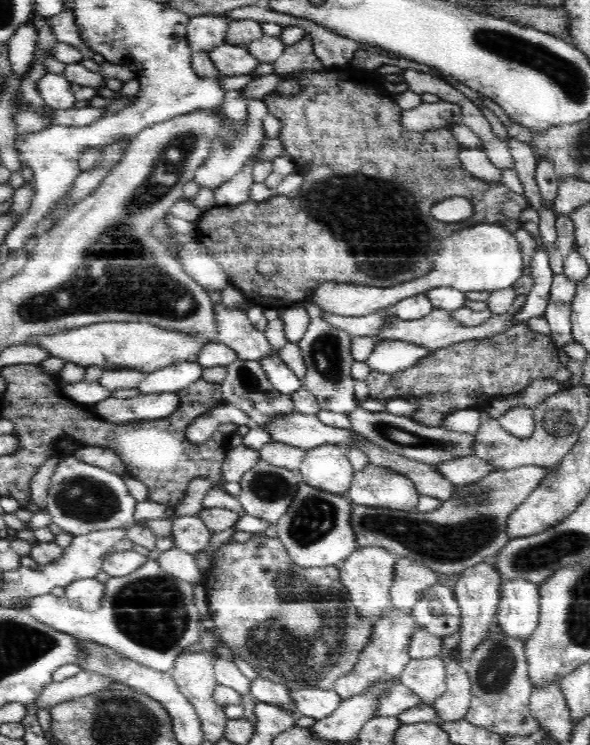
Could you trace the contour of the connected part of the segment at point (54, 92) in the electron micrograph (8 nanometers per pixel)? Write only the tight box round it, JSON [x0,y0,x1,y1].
[35,72,78,110]

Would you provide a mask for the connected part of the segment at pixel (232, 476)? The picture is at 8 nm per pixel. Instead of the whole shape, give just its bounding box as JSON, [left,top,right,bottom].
[221,444,260,483]

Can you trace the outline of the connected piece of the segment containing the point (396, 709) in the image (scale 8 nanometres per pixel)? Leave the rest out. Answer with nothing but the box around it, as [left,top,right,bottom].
[374,682,422,716]

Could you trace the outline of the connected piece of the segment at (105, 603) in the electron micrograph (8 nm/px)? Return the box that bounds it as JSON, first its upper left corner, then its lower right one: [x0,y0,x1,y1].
[24,560,202,672]

